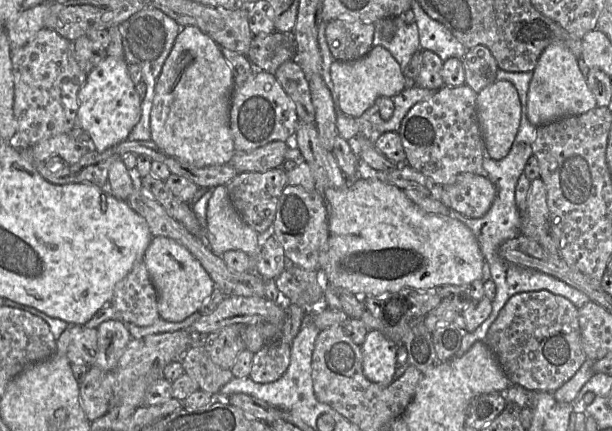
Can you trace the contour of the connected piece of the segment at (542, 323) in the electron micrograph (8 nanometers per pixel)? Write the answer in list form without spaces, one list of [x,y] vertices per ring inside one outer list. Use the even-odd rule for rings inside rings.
[[[547,290],[515,294],[488,330],[486,344],[512,384],[554,393],[588,360],[581,343],[578,309],[567,298]]]

